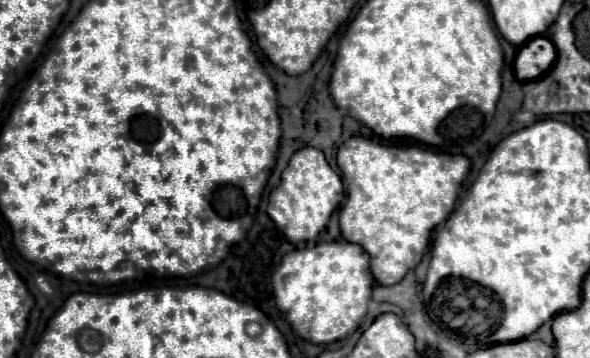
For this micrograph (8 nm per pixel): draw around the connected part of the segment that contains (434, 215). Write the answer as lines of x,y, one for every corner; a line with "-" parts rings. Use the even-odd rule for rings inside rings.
354,136
338,148
338,168
342,170
346,192
346,204
340,210
340,232
344,240
360,244
370,254
370,270
374,280
380,286
392,286
420,264
430,244
432,230
444,222
444,208
446,218
450,216
458,200
459,188
470,170
470,160
460,154
440,154
422,146
384,146
362,136

